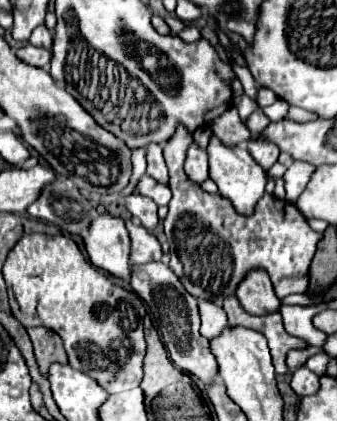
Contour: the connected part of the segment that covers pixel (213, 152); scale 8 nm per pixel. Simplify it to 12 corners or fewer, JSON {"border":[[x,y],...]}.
{"border":[[207,146],[209,176],[243,216],[265,194],[265,170],[243,146]]}

